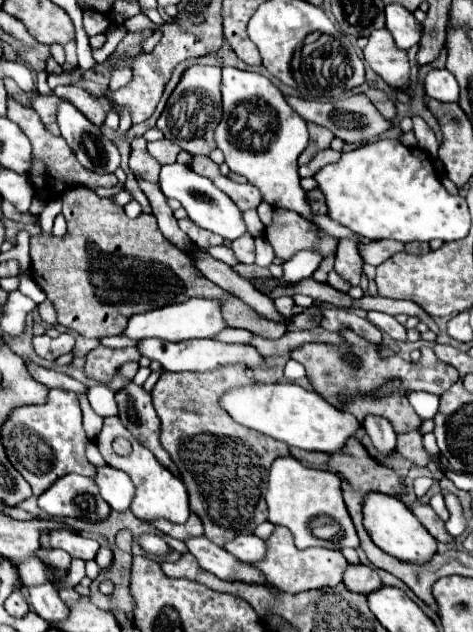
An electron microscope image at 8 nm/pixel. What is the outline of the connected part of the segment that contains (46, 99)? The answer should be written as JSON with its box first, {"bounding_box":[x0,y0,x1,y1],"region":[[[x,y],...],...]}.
{"bounding_box":[29,90,59,124],"region":[[[33,90],[33,98],[29,100],[31,108],[39,114],[43,124],[55,122],[55,102],[59,102],[55,94],[41,94],[37,90]]]}

